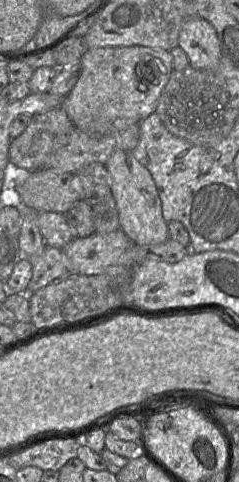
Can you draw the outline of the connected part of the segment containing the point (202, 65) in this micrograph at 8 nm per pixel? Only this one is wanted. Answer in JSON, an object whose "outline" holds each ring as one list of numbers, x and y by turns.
{"outline":[[188,18,179,33,179,47,188,56,189,65,198,70,217,70,221,46,214,26,203,18]]}

